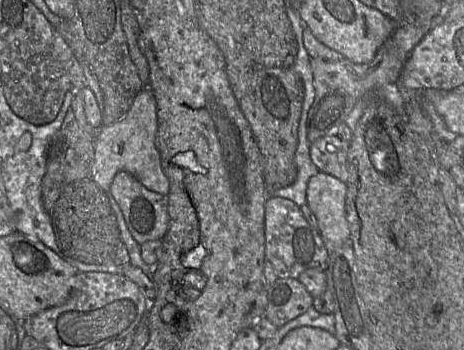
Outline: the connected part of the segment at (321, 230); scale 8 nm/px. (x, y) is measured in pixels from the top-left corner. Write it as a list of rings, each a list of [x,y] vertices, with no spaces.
[[[320,171],[307,184],[307,204],[315,214],[317,231],[326,244],[328,254],[331,249],[350,242],[345,213],[346,191],[344,182]]]

